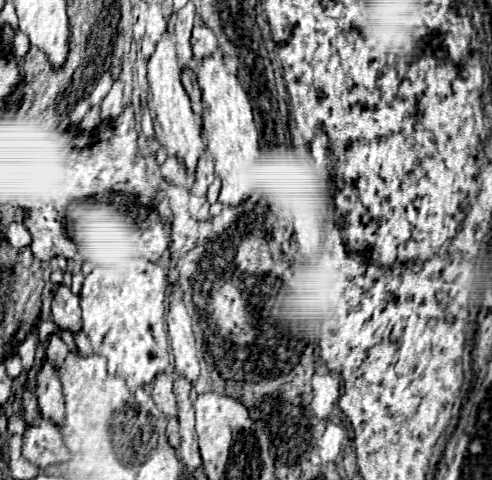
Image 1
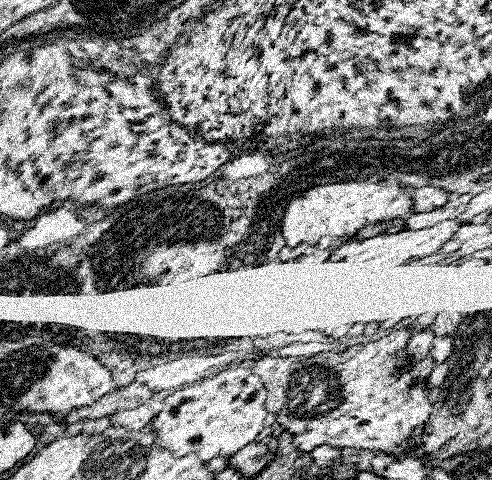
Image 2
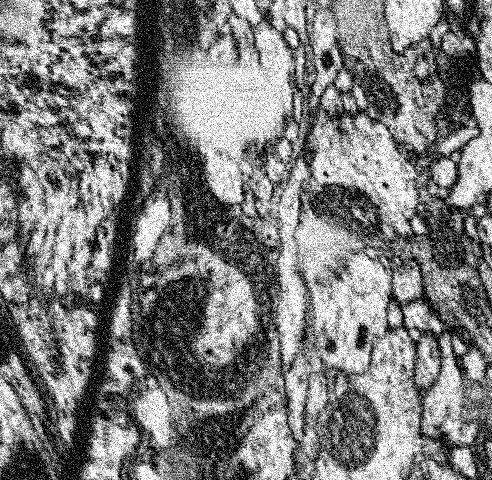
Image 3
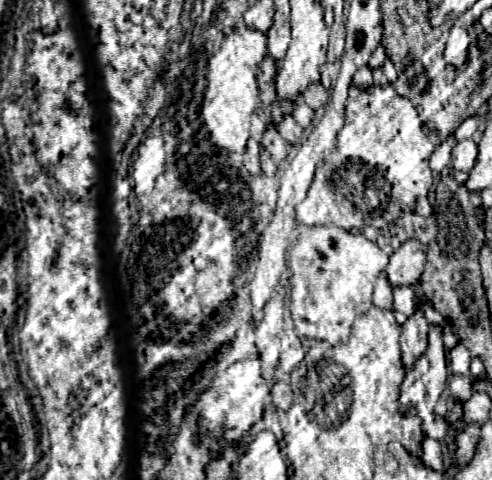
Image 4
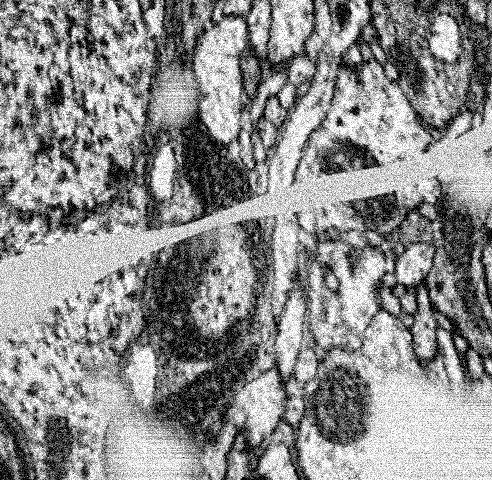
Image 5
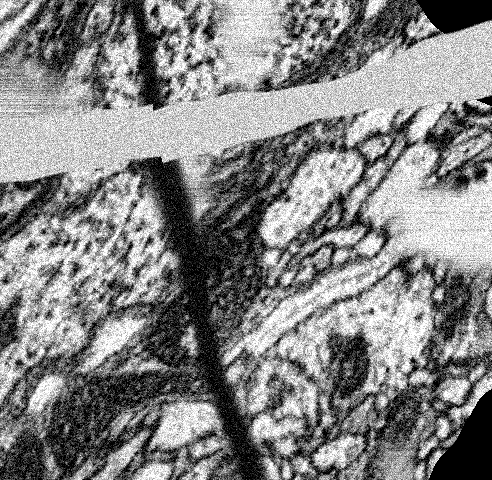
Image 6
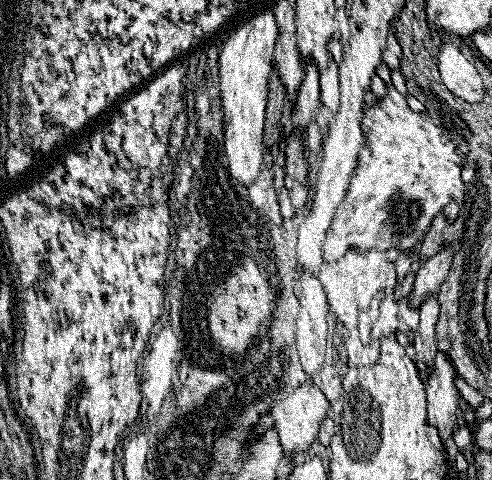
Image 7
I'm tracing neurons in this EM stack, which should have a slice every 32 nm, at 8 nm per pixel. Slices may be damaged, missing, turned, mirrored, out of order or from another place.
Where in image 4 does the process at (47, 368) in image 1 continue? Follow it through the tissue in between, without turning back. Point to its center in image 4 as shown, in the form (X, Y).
(415, 330)

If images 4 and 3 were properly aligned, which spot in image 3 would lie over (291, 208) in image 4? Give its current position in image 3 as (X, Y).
(293, 237)

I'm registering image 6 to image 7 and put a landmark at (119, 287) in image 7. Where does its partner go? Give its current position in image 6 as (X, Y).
(135, 253)

